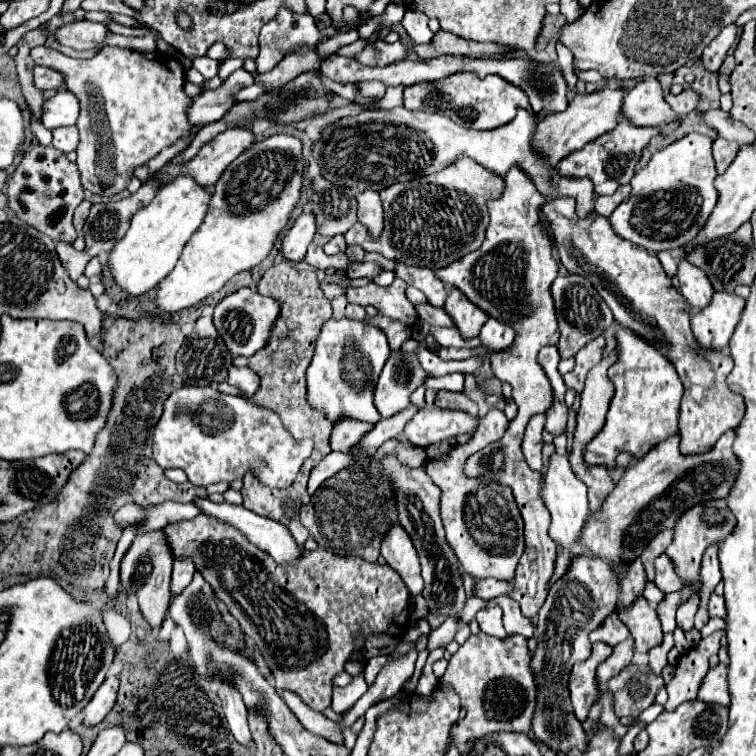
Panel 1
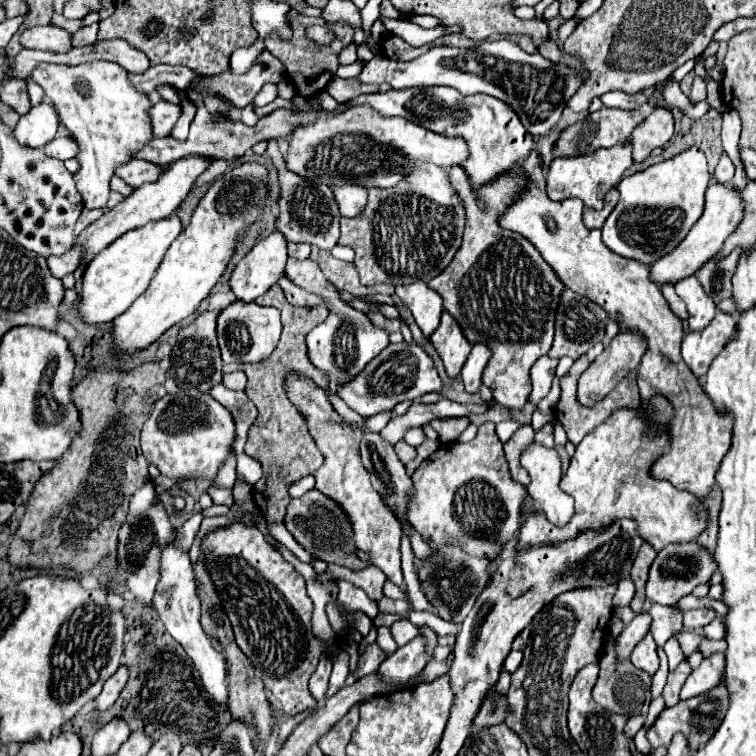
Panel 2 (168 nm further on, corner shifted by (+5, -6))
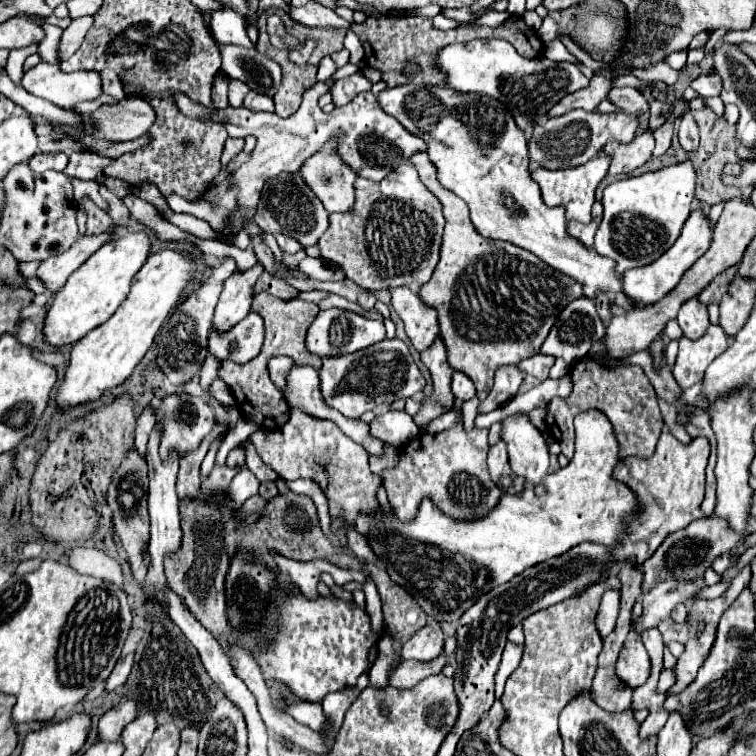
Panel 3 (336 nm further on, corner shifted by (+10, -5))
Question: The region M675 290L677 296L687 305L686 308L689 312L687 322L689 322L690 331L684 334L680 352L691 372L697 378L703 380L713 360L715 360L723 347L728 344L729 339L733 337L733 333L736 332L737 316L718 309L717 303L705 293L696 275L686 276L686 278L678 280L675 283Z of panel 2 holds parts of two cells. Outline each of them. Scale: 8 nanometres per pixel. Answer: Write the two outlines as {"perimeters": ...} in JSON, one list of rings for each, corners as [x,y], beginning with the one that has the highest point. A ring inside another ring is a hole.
{"perimeters":[[[[696,275],[686,276],[675,283],[677,296],[685,302],[689,312],[690,331],[703,330],[715,317],[717,303],[705,293],[702,284],[697,280]]],[[[716,309],[715,317],[703,330],[684,334],[680,352],[691,372],[703,380],[711,363],[736,332],[737,316]]]]}

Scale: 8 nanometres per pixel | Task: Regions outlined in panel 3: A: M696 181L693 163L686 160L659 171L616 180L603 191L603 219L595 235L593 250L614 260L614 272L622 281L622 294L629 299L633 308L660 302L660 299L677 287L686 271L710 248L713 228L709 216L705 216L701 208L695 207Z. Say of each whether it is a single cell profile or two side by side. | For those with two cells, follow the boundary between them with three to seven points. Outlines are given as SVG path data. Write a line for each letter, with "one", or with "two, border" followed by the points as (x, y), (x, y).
A: two, border (694, 206), (683, 222), (675, 241), (659, 257), (643, 266), (627, 269), (621, 277)

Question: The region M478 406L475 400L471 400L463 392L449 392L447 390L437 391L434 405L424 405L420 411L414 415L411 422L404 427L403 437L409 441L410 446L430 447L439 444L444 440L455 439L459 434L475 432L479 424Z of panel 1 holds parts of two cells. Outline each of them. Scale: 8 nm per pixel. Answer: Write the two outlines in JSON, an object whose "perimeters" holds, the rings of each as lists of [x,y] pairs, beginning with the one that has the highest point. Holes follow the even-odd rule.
{"perimeters":[[[[437,391],[434,405],[443,410],[464,411],[465,414],[472,417],[477,417],[479,412],[475,400],[471,400],[471,398],[463,392]]],[[[424,405],[404,427],[403,437],[410,446],[430,447],[459,434],[475,432],[480,418],[459,410],[443,410],[435,405]]]]}

